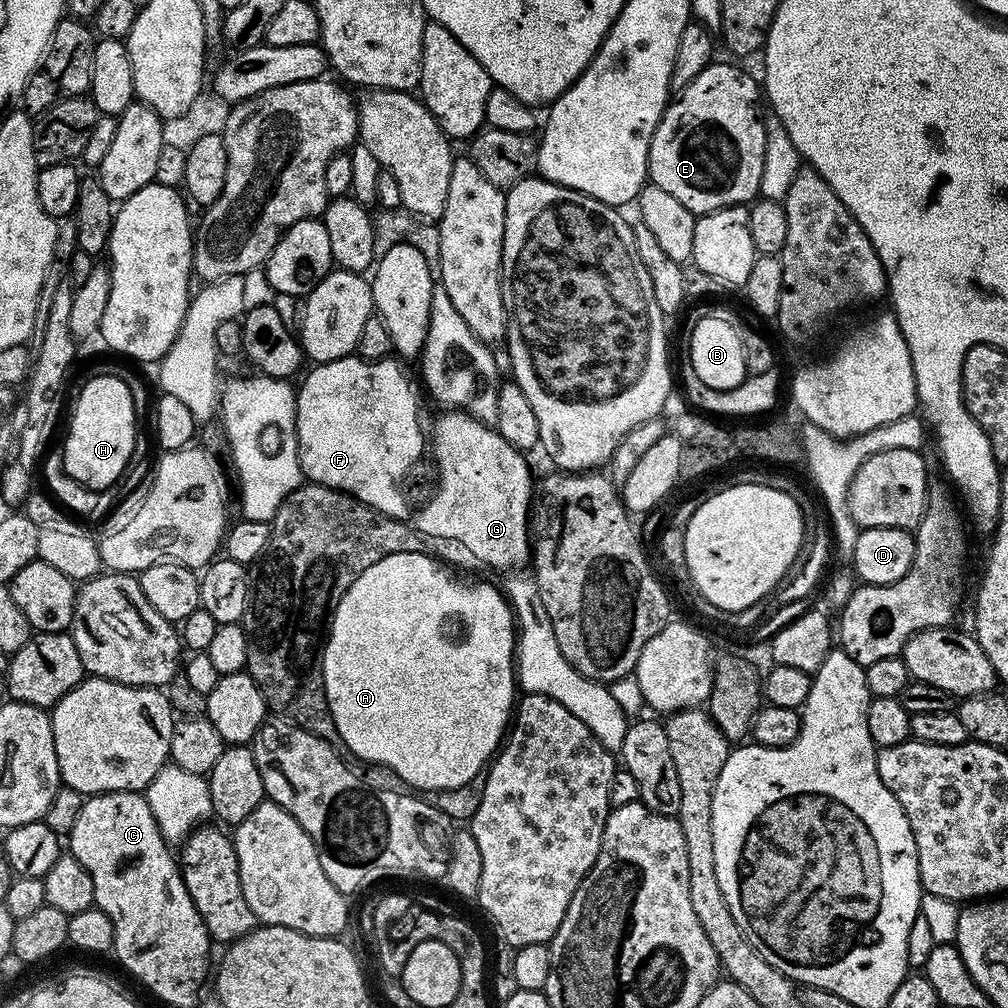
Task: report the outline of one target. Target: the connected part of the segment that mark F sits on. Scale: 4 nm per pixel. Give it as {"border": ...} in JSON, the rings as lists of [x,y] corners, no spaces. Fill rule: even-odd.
{"border":[[[353,354],[344,356],[340,360],[331,360],[325,364],[316,364],[313,372],[298,384],[296,394],[296,453],[300,459],[300,471],[305,481],[313,484],[325,484],[331,488],[336,488],[340,492],[348,492],[354,498],[358,498],[366,506],[378,510],[395,520],[407,521],[408,500],[404,497],[404,492],[399,488],[399,484],[408,476],[408,471],[420,460],[420,455],[426,452],[426,428],[420,425],[420,396],[416,393],[416,388],[412,385],[412,380],[408,377],[408,372],[403,368],[405,365],[399,359],[389,358],[387,360],[361,360],[359,356]]]}

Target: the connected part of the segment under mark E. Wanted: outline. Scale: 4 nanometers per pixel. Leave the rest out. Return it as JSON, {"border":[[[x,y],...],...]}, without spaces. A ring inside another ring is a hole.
{"border":[[[713,62],[690,86],[679,89],[677,96],[665,107],[652,135],[648,151],[651,183],[674,194],[686,210],[697,214],[755,201],[768,133],[756,105],[762,100],[757,77],[732,64]]]}

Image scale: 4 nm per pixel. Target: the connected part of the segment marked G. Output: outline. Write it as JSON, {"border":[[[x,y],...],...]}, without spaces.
{"border":[[[459,410],[441,411],[441,416],[433,422],[432,428],[430,424],[430,452],[436,455],[436,468],[440,471],[440,481],[436,484],[436,493],[428,500],[428,505],[417,514],[416,520],[414,516],[414,527],[421,536],[427,538],[450,538],[454,542],[462,542],[462,546],[466,546],[470,550],[470,554],[474,554],[476,560],[481,564],[489,564],[492,568],[512,568],[508,570],[520,570],[523,564],[529,563],[530,557],[534,551],[533,545],[530,543],[530,509],[534,503],[534,480],[532,484],[532,472],[528,469],[529,457],[521,452],[519,448],[510,446],[510,442],[506,442],[506,438],[502,438],[502,434],[497,432],[495,427],[484,424],[481,420],[475,420],[468,412]]]}

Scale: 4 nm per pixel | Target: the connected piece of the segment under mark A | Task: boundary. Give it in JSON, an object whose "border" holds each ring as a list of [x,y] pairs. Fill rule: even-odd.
{"border":[[[423,551],[390,554],[386,558],[382,558],[382,562],[374,562],[374,566],[370,566],[370,570],[365,570],[365,572],[363,572],[354,583],[352,583],[350,590],[346,590],[342,602],[338,602],[338,610],[332,619],[332,626],[328,634],[328,642],[324,646],[324,689],[326,690],[328,705],[332,711],[332,717],[338,726],[338,734],[342,734],[344,748],[347,749],[347,751],[352,751],[360,760],[369,760],[372,764],[381,764],[382,767],[389,768],[392,772],[397,772],[397,774],[409,784],[407,787],[412,790],[420,790],[416,788],[435,790],[437,788],[453,788],[454,786],[462,786],[466,782],[470,782],[470,778],[474,778],[480,772],[485,771],[486,765],[493,759],[494,753],[497,749],[501,747],[502,737],[505,735],[506,729],[509,727],[510,713],[514,708],[514,696],[512,700],[512,684],[514,688],[514,613],[506,599],[505,593],[501,591],[501,589],[499,592],[499,590],[492,584],[468,585],[466,581],[459,580],[456,576],[451,576],[447,571],[451,572],[443,563],[441,563],[441,561],[433,558],[431,555],[425,554]],[[451,620],[460,620],[461,626],[464,627],[464,637],[462,637],[461,640],[451,640],[451,638],[444,633],[444,627],[446,627]]]}

